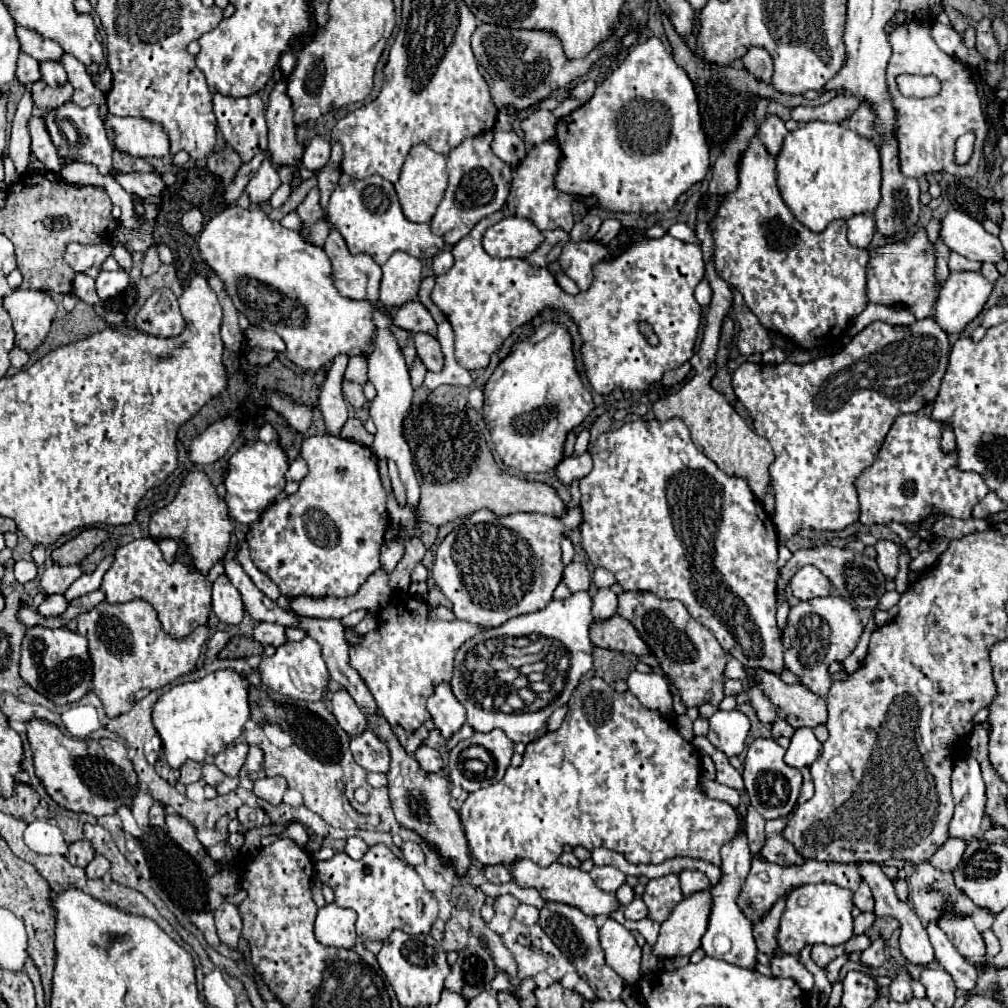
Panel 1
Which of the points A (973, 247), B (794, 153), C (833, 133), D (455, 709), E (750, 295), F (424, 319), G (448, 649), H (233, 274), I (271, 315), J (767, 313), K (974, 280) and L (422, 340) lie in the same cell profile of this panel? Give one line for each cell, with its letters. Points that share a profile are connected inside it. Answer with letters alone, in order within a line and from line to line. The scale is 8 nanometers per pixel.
A
B C
D
E J
F
G
H I
K
L

